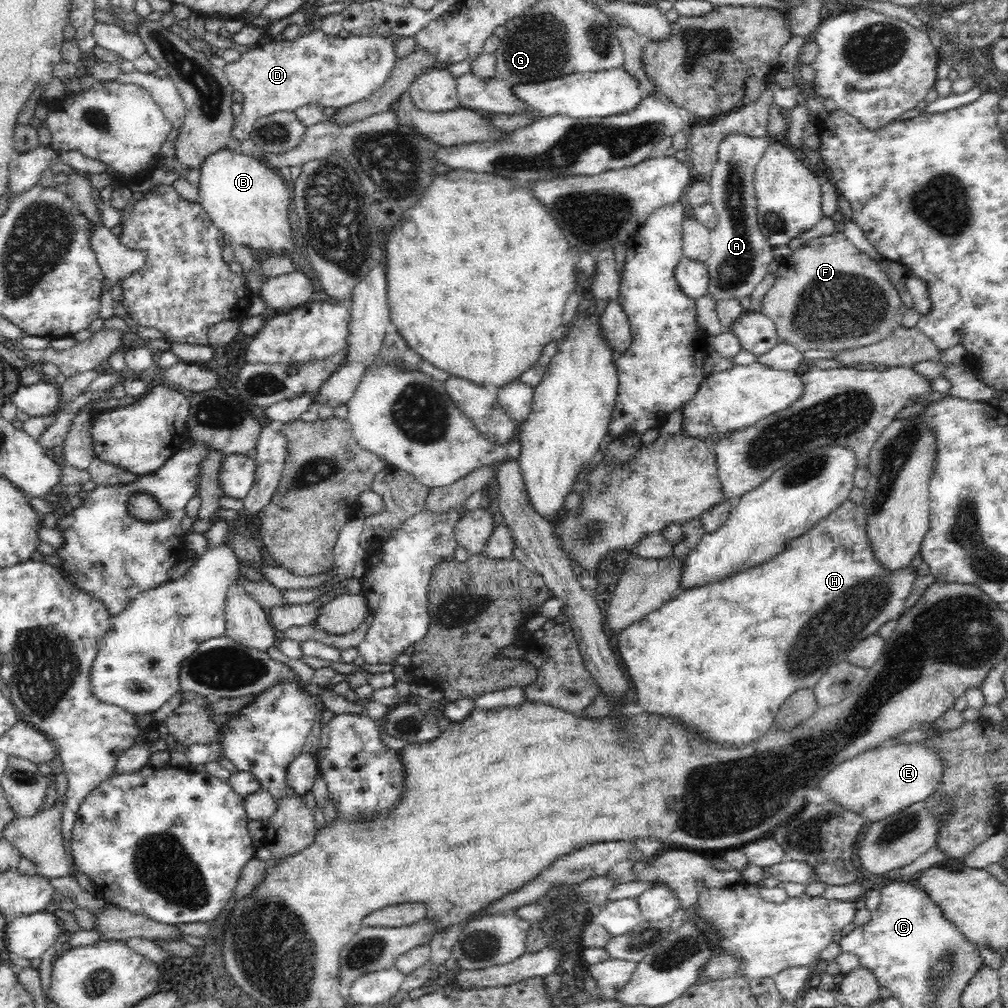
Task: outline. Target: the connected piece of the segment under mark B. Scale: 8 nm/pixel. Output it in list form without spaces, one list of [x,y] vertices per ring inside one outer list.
[[[227,148],[208,156],[201,168],[200,204],[213,225],[232,238],[231,243],[251,248],[261,257],[272,252],[296,252],[288,217],[291,198],[279,173],[266,167],[258,158],[231,152]]]

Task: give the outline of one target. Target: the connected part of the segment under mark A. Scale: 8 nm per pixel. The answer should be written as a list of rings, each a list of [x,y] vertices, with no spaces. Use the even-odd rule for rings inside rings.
[[[730,134],[718,146],[718,162],[708,181],[711,191],[709,203],[717,212],[717,223],[711,230],[711,252],[705,261],[710,276],[710,288],[707,288],[706,294],[711,295],[714,302],[750,296],[758,283],[769,274],[770,264],[777,259],[773,246],[759,229],[753,179],[756,166],[772,142],[769,136],[751,138]]]

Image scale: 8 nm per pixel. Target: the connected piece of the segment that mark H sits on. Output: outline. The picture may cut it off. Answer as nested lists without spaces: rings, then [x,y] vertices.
[[[845,500],[826,516],[818,521],[806,534],[795,537],[786,544],[782,552],[763,561],[762,564],[751,565],[750,568],[736,569],[719,580],[708,581],[706,584],[695,585],[678,592],[678,596],[667,601],[660,609],[647,615],[616,634],[618,640],[615,649],[619,660],[630,678],[631,694],[636,694],[636,702],[644,712],[658,712],[660,716],[678,716],[678,720],[686,720],[690,728],[698,728],[702,736],[710,736],[716,744],[750,744],[750,740],[757,740],[764,736],[774,725],[774,719],[784,701],[796,690],[814,688],[826,674],[830,666],[840,664],[847,660],[850,650],[859,641],[871,635],[878,634],[879,628],[890,620],[900,619],[905,612],[905,604],[914,582],[912,567],[910,564],[902,566],[898,570],[884,568],[880,560],[877,560],[876,552],[873,551],[869,541],[866,522],[866,511],[863,503],[858,504]]]

